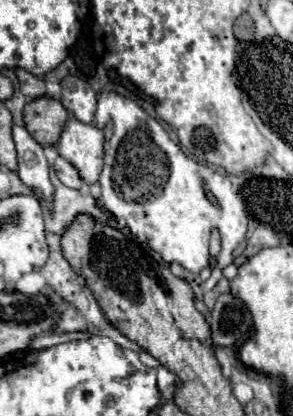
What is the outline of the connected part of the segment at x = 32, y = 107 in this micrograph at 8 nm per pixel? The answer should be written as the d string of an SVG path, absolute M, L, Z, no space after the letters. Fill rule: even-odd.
M50 95L32 99L24 107L26 129L40 145L56 143L66 119L68 119L66 107Z

